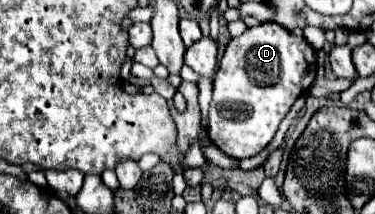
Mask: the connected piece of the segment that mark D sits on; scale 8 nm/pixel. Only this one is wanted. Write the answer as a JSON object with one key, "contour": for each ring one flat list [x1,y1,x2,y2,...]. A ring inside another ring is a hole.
{"contour":[[261,23,257,27,249,27,243,35,229,41,219,69,213,79,213,101,209,107,209,139,223,153,233,159,247,159,265,149,265,145,273,139,279,123,289,113,291,105,299,95,303,95,317,75,317,57,315,49,303,37,295,37,285,27,277,23]]}

